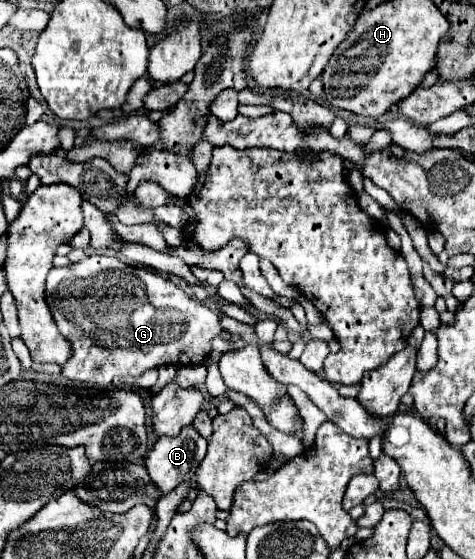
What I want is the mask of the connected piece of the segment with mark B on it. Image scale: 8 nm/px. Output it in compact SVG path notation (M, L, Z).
M192 424L184 426L178 436L160 436L158 438L158 442L154 444L154 448L150 450L146 458L146 468L148 468L152 482L162 490L162 494L168 494L178 484L194 478L196 468L200 466L202 458L206 456L206 446L208 446L206 438L200 436Z

